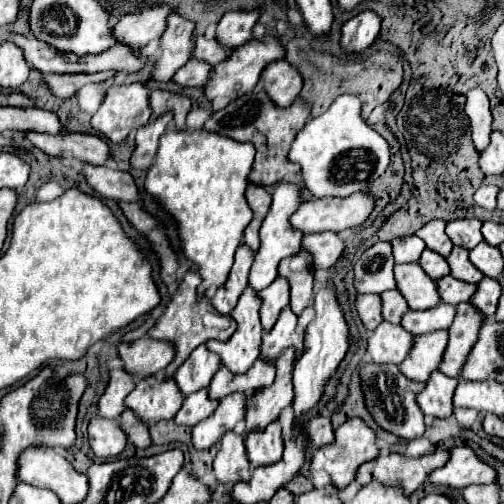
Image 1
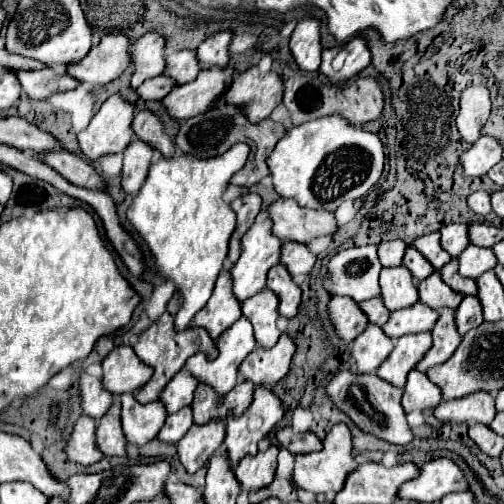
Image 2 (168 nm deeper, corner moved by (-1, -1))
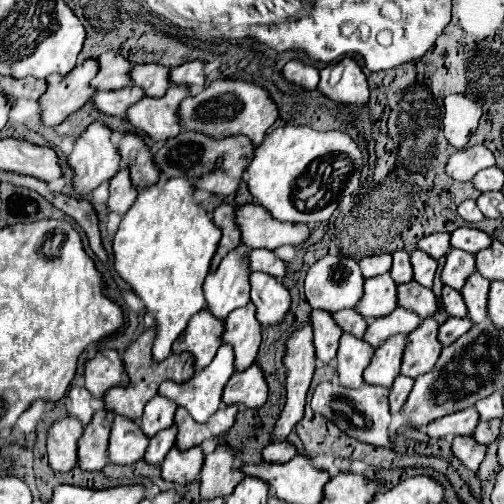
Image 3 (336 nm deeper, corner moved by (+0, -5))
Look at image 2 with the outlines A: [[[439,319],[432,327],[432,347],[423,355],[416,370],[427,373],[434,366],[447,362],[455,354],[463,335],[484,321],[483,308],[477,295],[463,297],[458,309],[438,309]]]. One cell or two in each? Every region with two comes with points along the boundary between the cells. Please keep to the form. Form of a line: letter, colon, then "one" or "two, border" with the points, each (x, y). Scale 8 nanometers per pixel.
A: two, border (456, 309), (454, 316), (455, 328), (462, 335)

